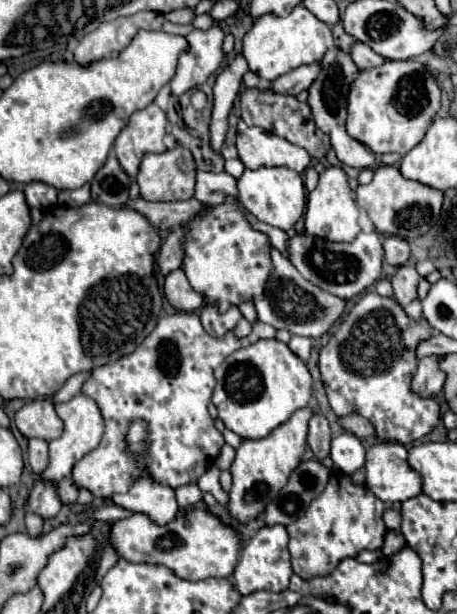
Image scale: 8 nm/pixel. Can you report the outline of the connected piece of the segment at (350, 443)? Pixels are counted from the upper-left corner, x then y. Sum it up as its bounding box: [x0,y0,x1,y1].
[330,433,364,475]

